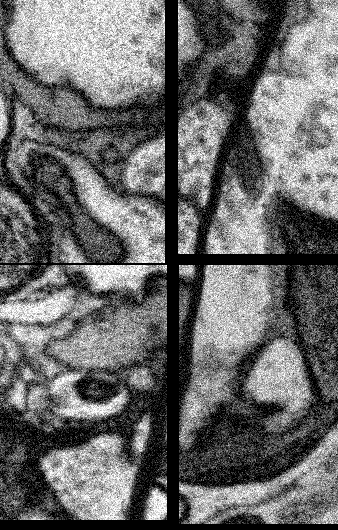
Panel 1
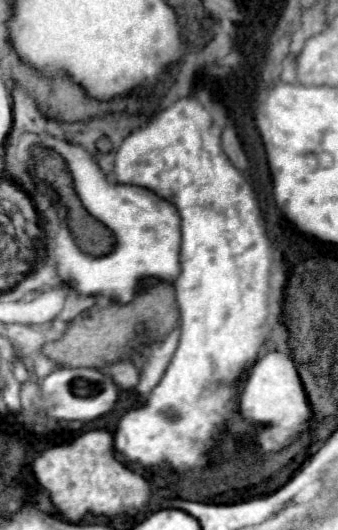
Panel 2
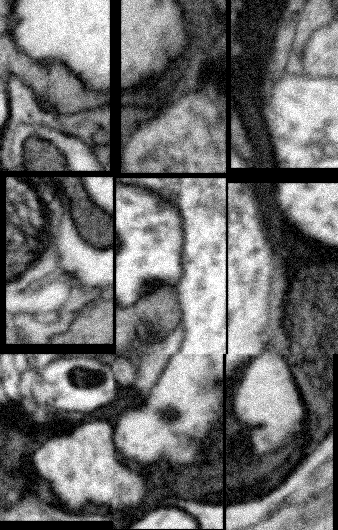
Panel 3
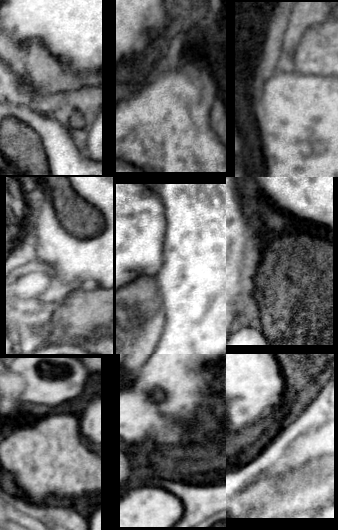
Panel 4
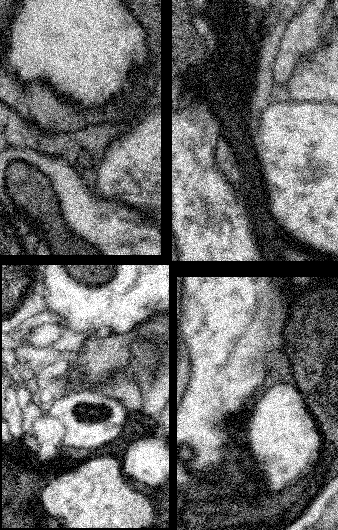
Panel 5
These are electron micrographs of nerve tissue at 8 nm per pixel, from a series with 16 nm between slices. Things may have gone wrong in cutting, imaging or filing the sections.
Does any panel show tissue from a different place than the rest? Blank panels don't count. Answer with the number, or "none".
none

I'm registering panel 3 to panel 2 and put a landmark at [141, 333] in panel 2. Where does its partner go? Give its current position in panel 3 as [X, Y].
[144, 334]

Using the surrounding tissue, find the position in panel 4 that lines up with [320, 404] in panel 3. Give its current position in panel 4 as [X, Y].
[299, 377]

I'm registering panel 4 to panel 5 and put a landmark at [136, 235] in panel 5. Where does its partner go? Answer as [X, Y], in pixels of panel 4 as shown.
[137, 206]

